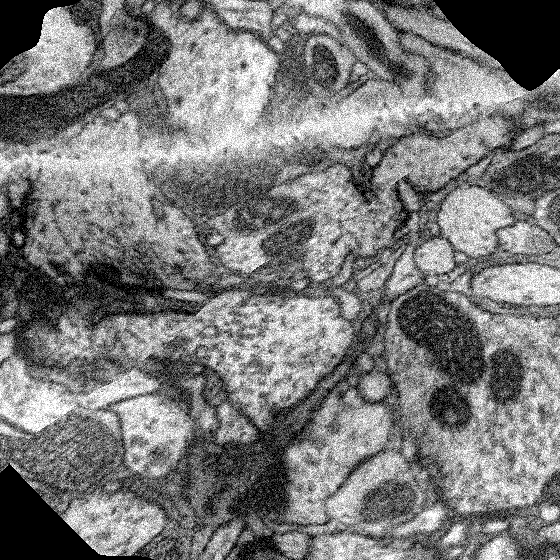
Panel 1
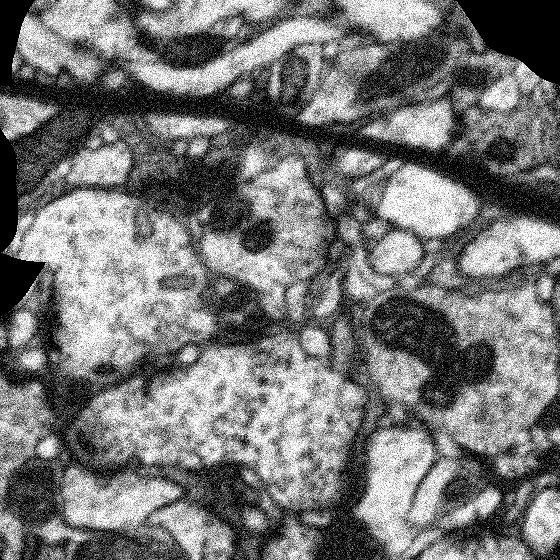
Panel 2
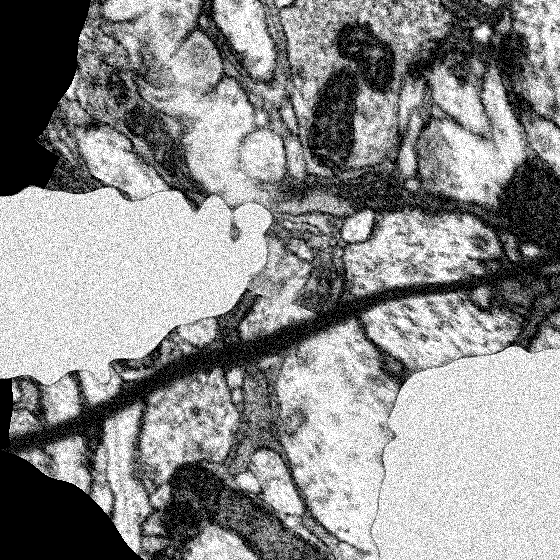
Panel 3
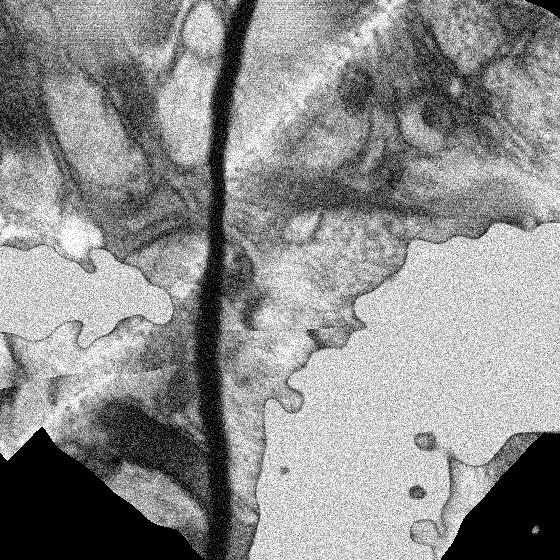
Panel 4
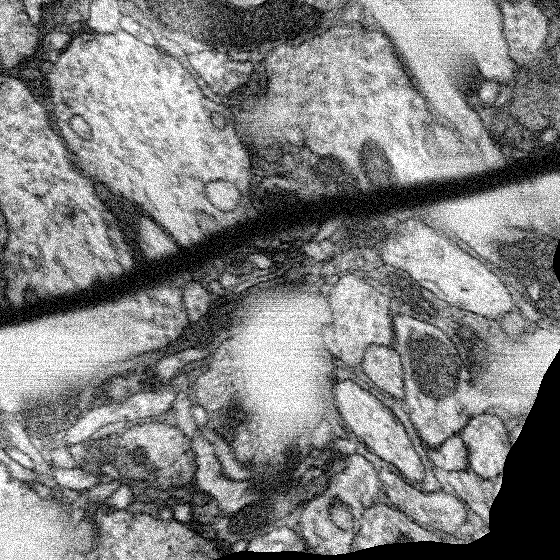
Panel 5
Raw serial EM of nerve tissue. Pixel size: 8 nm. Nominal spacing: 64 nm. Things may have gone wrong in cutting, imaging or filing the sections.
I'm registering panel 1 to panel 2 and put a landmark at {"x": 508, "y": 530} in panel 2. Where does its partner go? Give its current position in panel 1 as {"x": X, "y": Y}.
{"x": 440, "y": 559}

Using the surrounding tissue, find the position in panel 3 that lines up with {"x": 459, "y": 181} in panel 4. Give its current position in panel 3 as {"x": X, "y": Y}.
{"x": 500, "y": 159}

